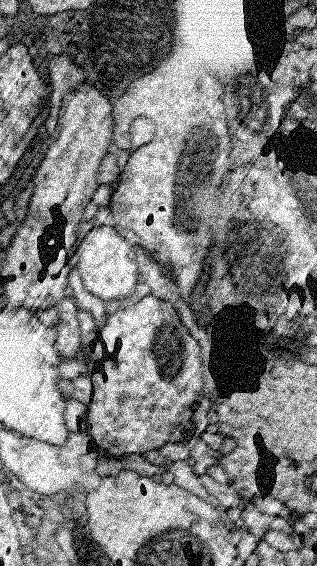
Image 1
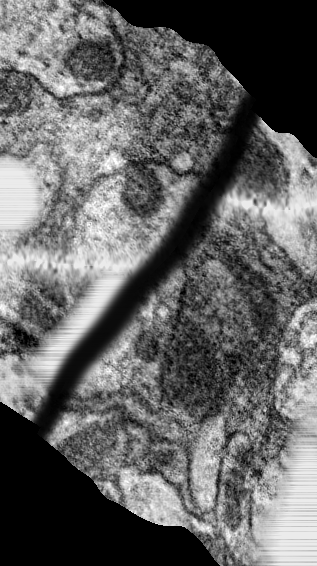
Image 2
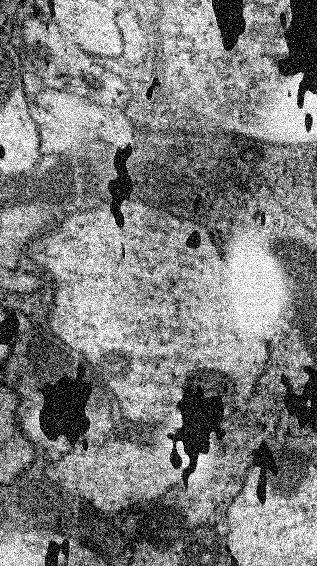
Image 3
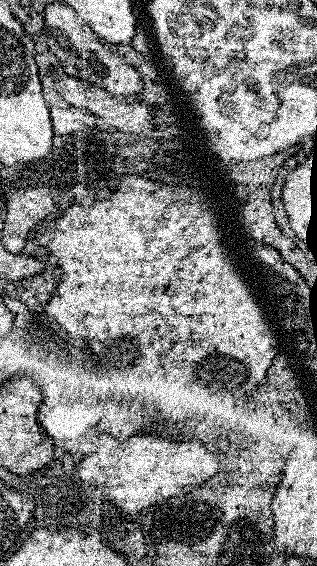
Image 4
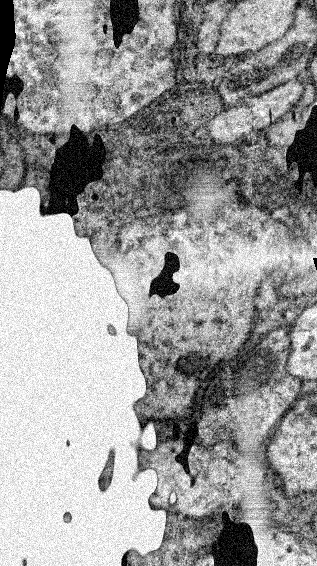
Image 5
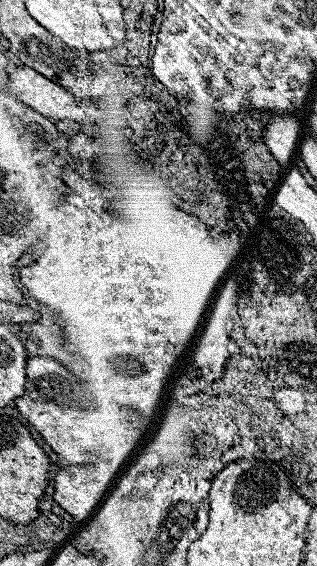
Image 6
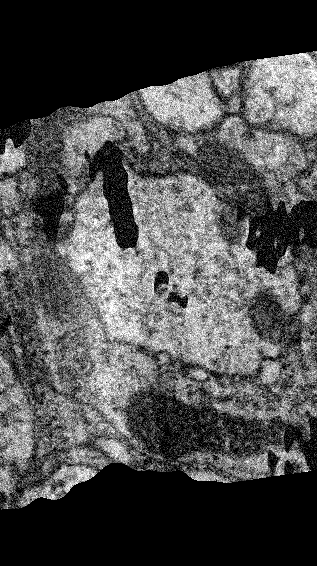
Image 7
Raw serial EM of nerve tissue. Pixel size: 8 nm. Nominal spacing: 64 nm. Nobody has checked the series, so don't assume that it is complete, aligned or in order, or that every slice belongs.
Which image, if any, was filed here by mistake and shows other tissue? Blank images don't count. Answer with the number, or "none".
1

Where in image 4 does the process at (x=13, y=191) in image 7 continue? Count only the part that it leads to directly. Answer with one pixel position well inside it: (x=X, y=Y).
(x=65, y=121)

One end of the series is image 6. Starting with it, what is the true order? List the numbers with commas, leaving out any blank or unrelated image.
6, 2, 5, 7, 3, 4

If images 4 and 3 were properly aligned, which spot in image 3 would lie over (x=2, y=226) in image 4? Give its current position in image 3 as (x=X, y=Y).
(x=0, y=237)

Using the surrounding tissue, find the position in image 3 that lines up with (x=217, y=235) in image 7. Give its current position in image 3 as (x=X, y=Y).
(x=120, y=349)

